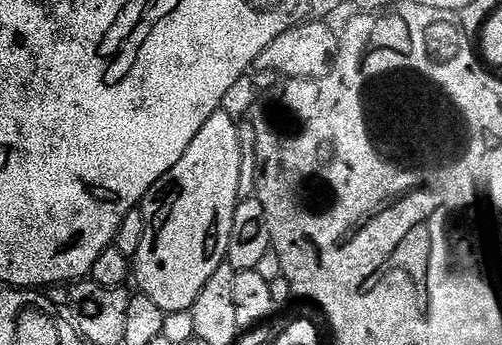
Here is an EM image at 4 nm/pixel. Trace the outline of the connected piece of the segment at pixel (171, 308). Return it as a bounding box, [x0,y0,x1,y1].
[133,109,243,313]

